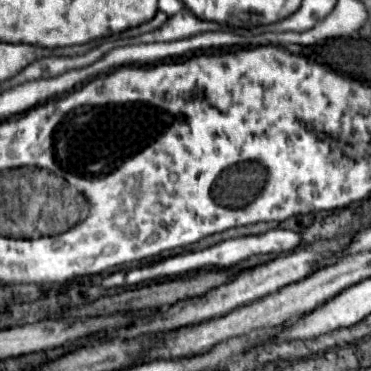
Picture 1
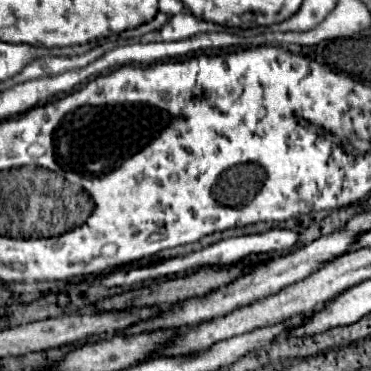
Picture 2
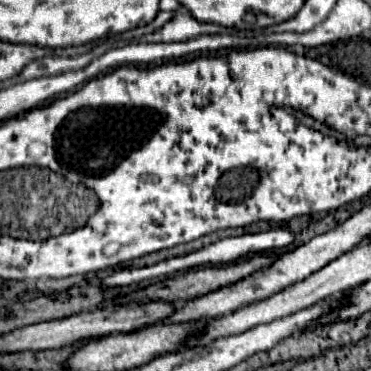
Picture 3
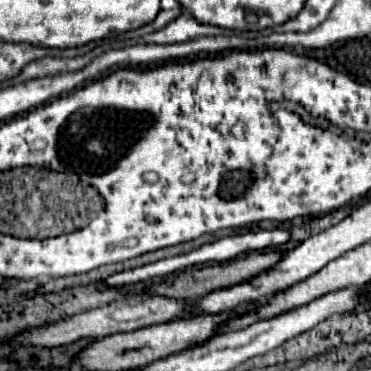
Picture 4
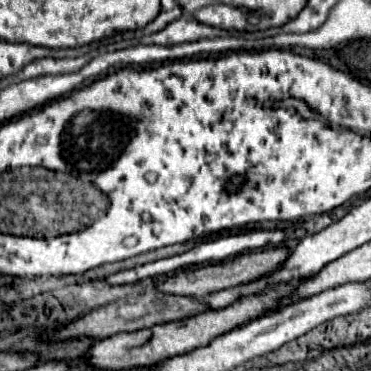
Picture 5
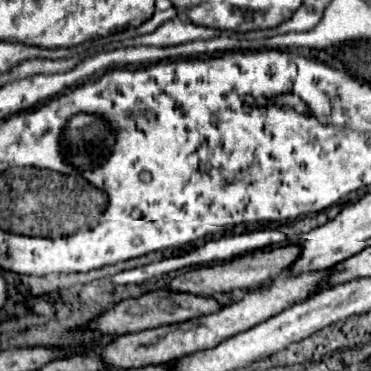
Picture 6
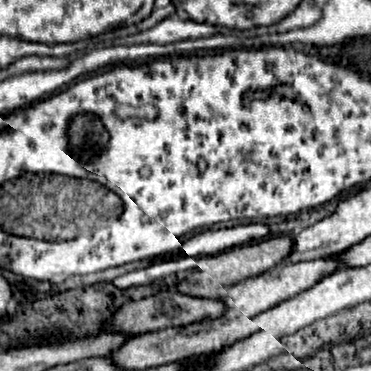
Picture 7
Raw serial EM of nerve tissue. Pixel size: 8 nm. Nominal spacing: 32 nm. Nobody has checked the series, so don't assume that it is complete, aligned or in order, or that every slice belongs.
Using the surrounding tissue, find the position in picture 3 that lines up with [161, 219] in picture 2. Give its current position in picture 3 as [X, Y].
[161, 219]

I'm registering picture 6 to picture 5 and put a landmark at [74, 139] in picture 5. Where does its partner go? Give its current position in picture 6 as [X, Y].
[68, 138]

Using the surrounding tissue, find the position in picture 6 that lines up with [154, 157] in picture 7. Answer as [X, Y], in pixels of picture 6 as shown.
[155, 161]

